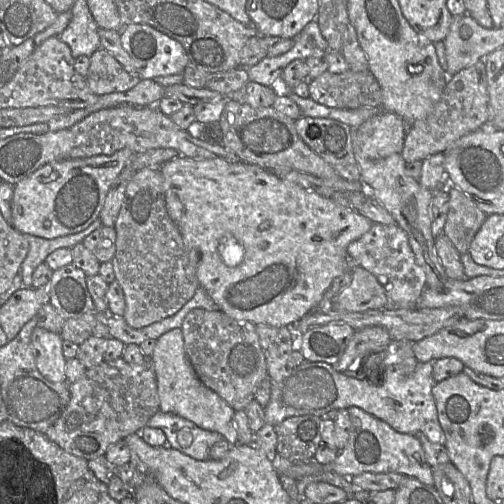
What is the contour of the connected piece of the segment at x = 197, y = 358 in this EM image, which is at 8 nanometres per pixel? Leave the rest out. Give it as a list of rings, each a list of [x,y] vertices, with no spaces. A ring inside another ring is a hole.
[[[191,310],[181,331],[186,355],[200,381],[224,399],[234,411],[244,410],[254,399],[260,383],[268,376],[266,358],[256,325],[237,320],[222,310]]]

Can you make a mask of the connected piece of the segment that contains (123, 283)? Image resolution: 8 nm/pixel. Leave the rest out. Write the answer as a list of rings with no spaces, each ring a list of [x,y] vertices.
[[[160,167],[144,168],[131,177],[113,227],[116,231],[116,253],[111,262],[126,302],[122,318],[130,327],[141,328],[180,311],[200,286],[197,278],[200,254],[196,249],[186,248],[178,226],[168,214]]]

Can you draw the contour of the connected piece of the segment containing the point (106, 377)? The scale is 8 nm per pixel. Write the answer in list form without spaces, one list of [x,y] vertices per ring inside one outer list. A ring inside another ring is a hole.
[[[122,358],[104,361],[87,369],[80,380],[70,384],[69,392],[69,404],[44,434],[66,452],[87,461],[105,457],[110,446],[130,435],[139,434],[144,427],[148,426],[149,419],[159,411],[160,407],[156,373],[150,359],[143,364],[128,363]]]

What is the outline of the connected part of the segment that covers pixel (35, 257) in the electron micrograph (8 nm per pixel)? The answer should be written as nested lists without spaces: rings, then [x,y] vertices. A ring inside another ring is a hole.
[[[98,218],[83,231],[58,238],[44,239],[30,234],[23,234],[29,243],[29,252],[20,269],[23,287],[32,287],[32,275],[34,270],[37,266],[45,262],[49,254],[59,248],[72,249],[76,244],[82,243],[89,234],[101,227],[102,222]]]

